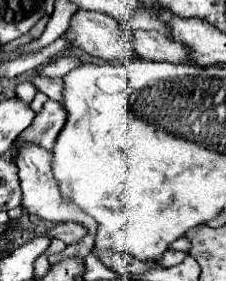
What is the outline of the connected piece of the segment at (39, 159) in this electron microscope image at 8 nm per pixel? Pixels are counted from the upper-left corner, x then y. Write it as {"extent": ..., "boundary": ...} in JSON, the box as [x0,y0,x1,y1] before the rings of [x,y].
{"extent":[16,145,98,263],"boundary":[[[24,145],[18,149],[18,157],[16,157],[16,165],[20,169],[20,183],[22,183],[22,207],[28,211],[28,213],[34,213],[38,215],[40,219],[46,219],[46,221],[54,221],[54,223],[66,223],[66,221],[74,221],[74,223],[80,223],[80,225],[88,225],[88,233],[84,239],[80,239],[78,243],[74,245],[68,245],[58,257],[52,255],[50,257],[50,263],[60,263],[60,259],[70,259],[70,257],[78,257],[78,259],[86,259],[90,253],[92,253],[92,247],[94,247],[94,237],[96,237],[96,229],[98,229],[98,223],[88,217],[86,213],[82,211],[76,211],[74,207],[66,205],[62,195],[58,193],[58,183],[52,175],[52,155],[42,149],[42,147],[36,147],[36,145]]]}

